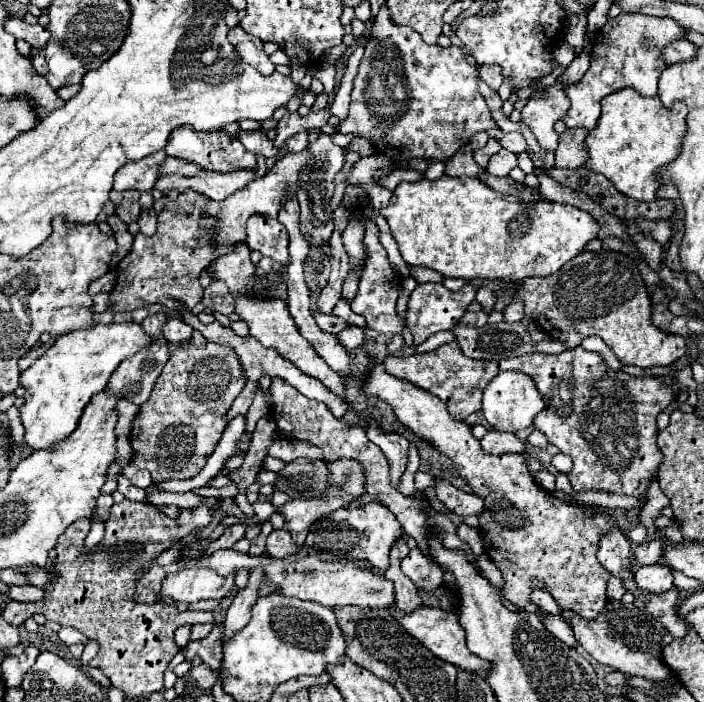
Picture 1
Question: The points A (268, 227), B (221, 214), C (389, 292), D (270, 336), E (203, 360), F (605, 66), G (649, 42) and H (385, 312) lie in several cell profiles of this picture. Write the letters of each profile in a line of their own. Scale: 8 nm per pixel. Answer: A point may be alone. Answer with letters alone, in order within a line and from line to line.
A
B
C H
D
E
F G

